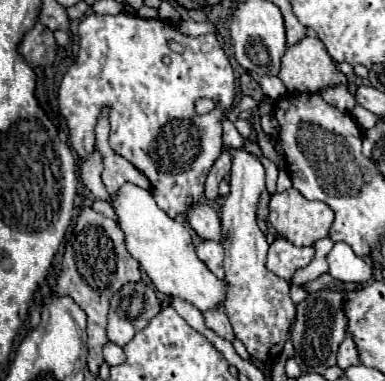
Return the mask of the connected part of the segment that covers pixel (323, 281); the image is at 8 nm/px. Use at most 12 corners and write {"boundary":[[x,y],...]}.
{"boundary":[[329,273],[303,285],[310,293],[324,288],[356,289],[357,284],[342,283]]}

